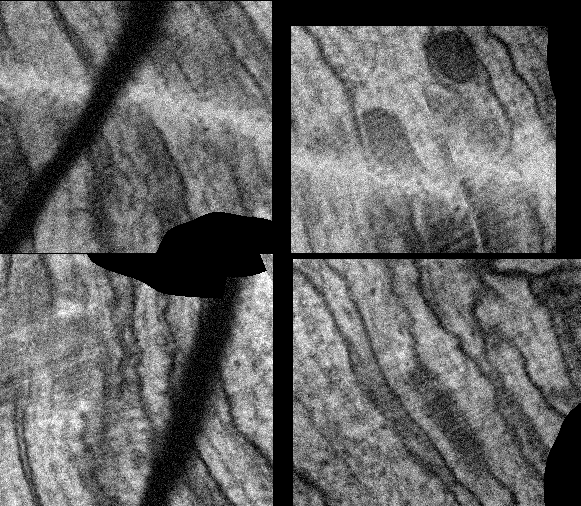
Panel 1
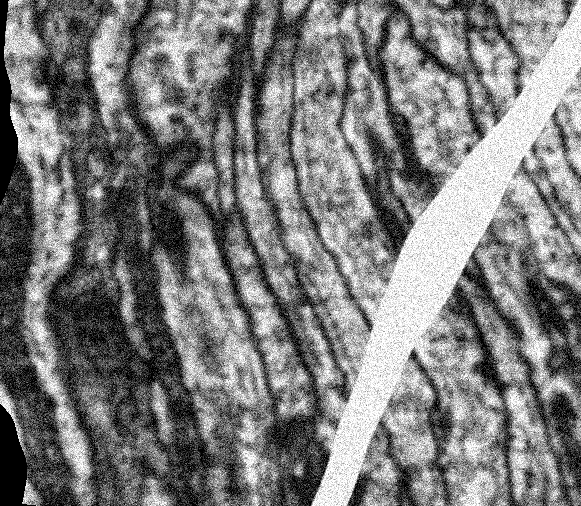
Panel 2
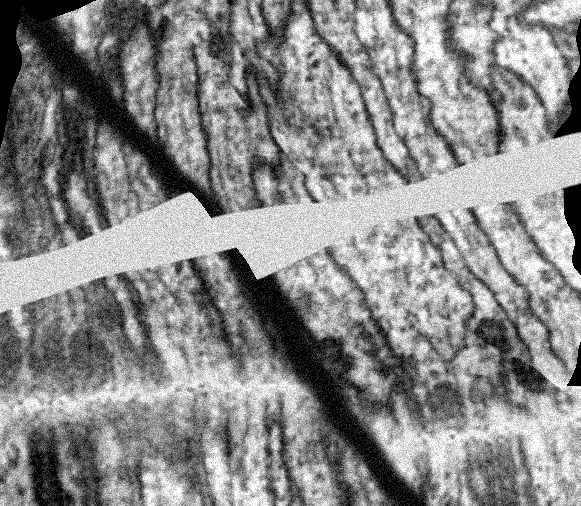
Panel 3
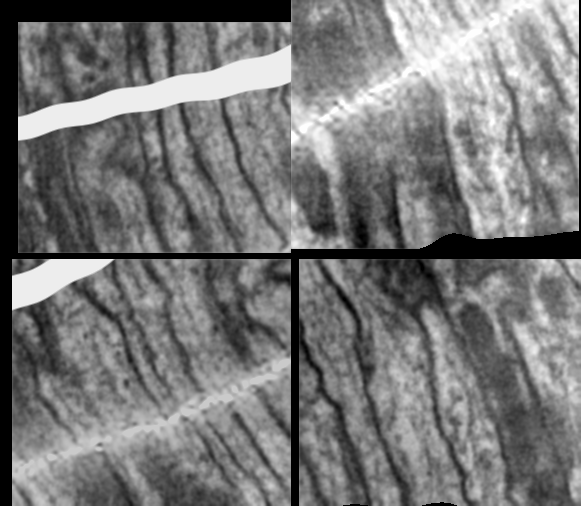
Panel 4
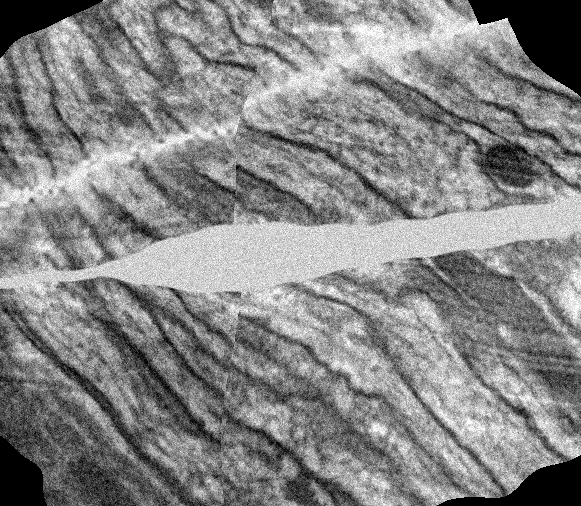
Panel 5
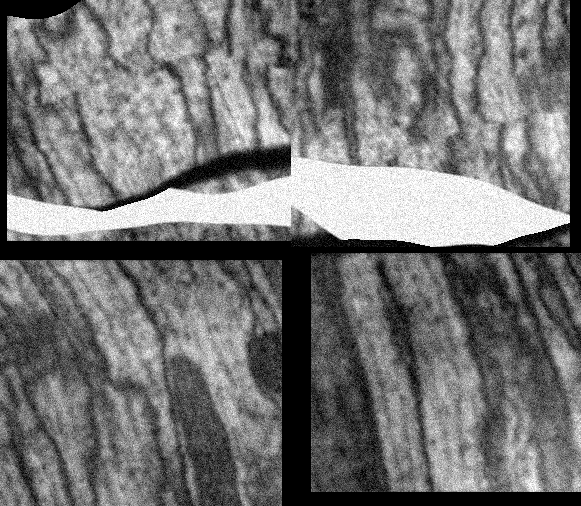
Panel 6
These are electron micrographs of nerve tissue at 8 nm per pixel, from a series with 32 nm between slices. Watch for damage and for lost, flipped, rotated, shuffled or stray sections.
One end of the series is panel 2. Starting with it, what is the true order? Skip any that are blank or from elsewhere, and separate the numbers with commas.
2, 4, 3, 5, 1, 6

